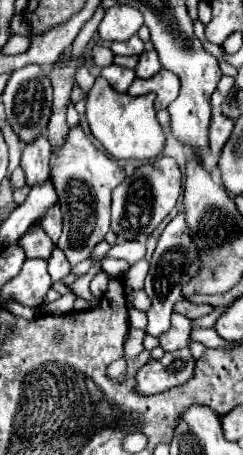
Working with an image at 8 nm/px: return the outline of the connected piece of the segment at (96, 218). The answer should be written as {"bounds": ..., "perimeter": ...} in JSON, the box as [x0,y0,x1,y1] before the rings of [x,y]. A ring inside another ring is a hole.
{"bounds":[51,126,125,266],"perimeter":[[[81,126],[71,128],[65,146],[57,154],[51,154],[51,180],[57,188],[63,210],[63,234],[57,246],[63,248],[71,266],[91,258],[97,242],[105,238],[111,222],[111,192],[123,182],[123,178],[125,170],[117,164],[117,160],[99,152],[83,134]]]}

